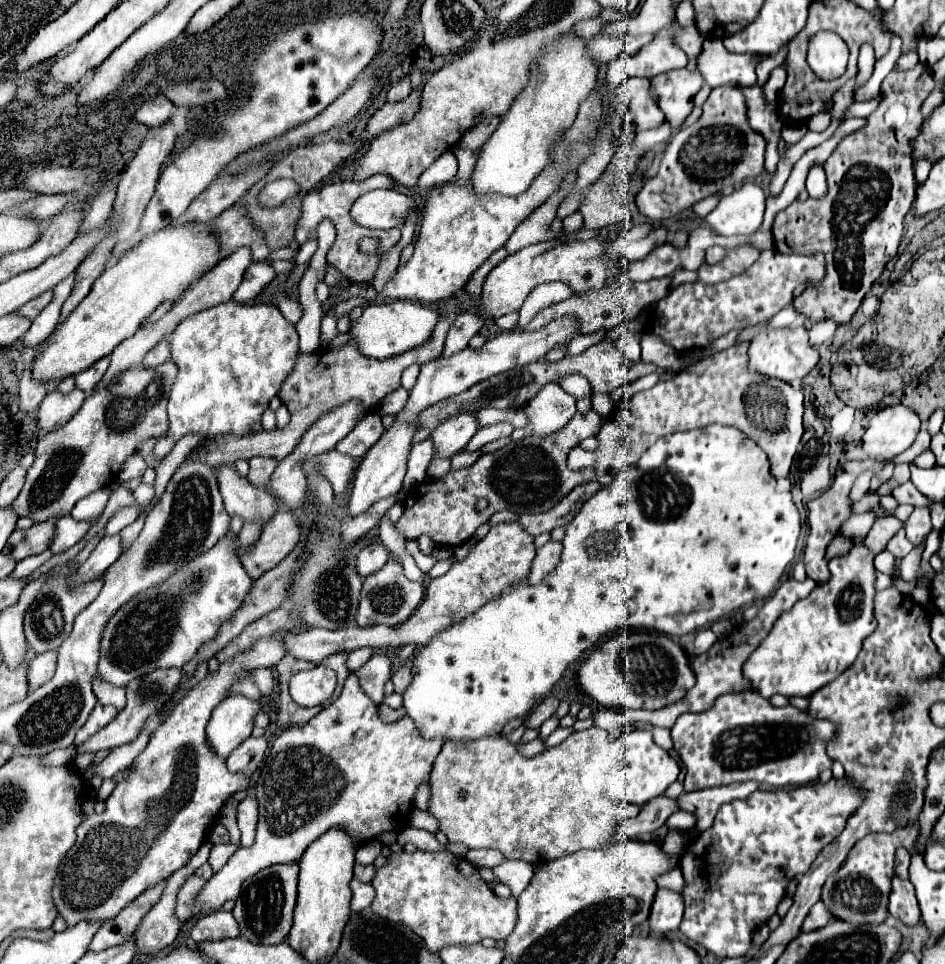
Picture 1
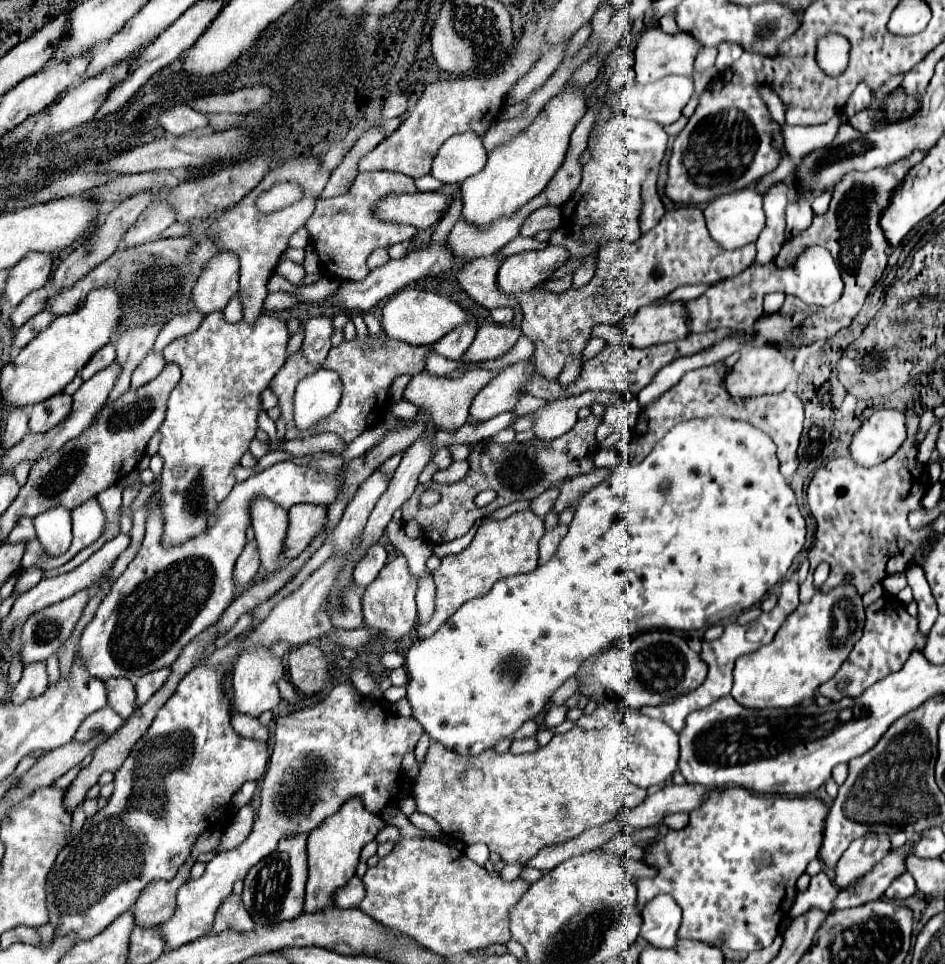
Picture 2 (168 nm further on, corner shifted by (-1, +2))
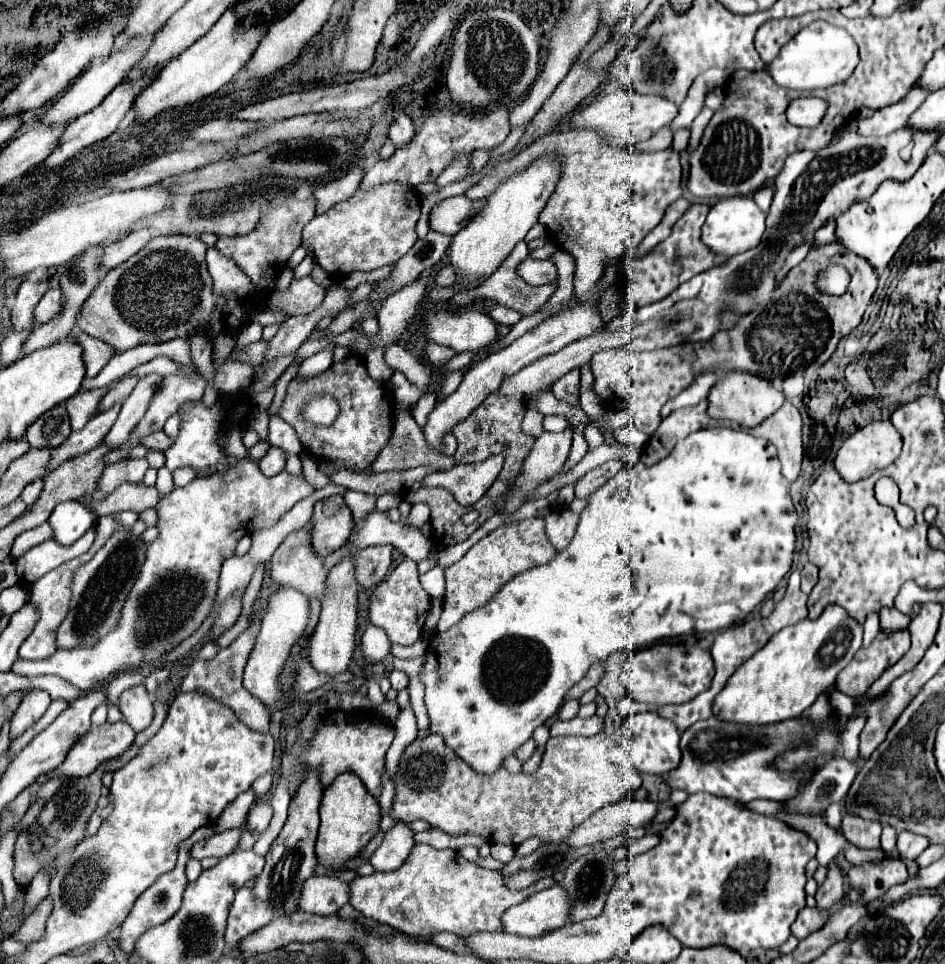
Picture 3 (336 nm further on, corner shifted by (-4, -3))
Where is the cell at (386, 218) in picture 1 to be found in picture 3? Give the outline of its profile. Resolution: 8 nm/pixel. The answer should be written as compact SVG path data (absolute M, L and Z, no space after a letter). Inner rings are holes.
M452 196L440 200L428 216L430 228L440 234L454 236L458 230L464 228L468 220L476 216L476 212L480 212L480 206L484 206L484 200L470 200L466 196Z

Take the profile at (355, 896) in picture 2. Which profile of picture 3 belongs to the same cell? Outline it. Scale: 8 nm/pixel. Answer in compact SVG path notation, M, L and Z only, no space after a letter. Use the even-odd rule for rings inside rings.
M312 876L302 886L300 910L320 916L336 914L350 902L350 884L334 876Z

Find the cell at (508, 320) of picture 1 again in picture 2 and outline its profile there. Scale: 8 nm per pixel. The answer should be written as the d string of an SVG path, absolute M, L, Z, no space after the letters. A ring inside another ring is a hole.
M509 307L493 309L493 311L491 311L491 317L493 317L495 323L499 323L499 325L509 325L509 323L513 321L513 309L509 309Z

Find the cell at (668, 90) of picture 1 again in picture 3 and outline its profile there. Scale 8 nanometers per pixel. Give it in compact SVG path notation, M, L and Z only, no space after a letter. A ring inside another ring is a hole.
M616 88L614 92L602 96L600 100L592 102L586 110L576 114L570 122L570 126L572 128L578 128L578 126L580 128L594 128L600 132L600 136L608 144L630 146L630 144L648 140L650 136L654 136L654 132L658 128L668 126L676 116L678 116L678 106L674 102L670 102L668 98L644 96L644 94L630 92L628 88Z

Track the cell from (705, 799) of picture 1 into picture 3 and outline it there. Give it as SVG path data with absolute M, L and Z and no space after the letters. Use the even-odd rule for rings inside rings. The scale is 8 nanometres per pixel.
M622 800L610 806L604 806L594 816L590 816L580 828L572 832L566 844L580 848L588 844L606 842L614 836L620 836L628 828L642 828L654 820L658 814L658 804L652 800Z

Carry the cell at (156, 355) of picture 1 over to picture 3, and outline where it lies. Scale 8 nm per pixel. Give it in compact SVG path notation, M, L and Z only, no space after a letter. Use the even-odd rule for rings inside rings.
M146 374L138 380L136 388L130 392L130 396L124 400L122 404L122 412L116 420L116 424L112 426L112 430L106 434L104 442L110 446L120 446L124 442L124 438L130 434L132 426L144 416L150 398L154 396L154 392L158 390L162 382L160 374Z

